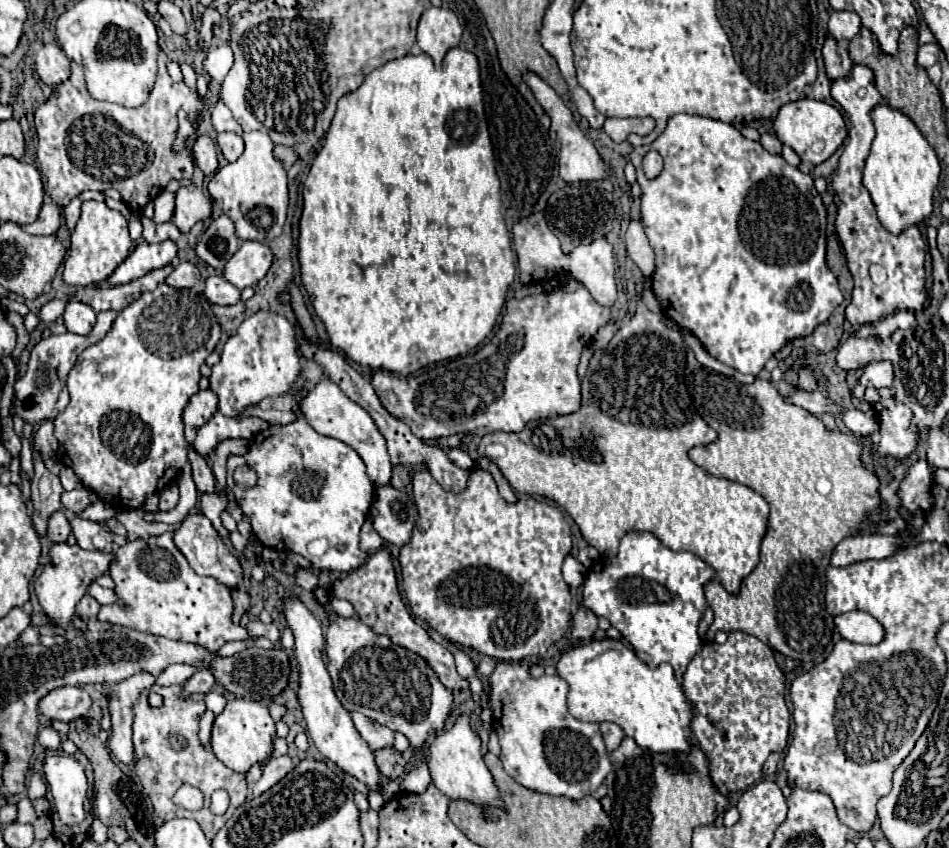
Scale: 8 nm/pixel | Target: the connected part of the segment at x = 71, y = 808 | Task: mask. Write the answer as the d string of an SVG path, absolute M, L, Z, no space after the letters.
M48 756L44 758L44 778L50 786L50 792L54 796L54 804L58 810L58 816L64 824L80 824L84 810L82 810L82 802L86 798L86 776L84 776L84 766L72 758L72 756Z

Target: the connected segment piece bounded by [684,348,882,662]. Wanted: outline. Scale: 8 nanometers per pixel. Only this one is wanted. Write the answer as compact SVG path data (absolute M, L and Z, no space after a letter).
M688 348L688 354L686 354L686 374L684 374L684 378L686 378L686 388L688 388L690 394L692 394L692 400L694 400L694 406L696 406L696 410L698 410L698 414L704 418L704 422L706 422L708 426L712 426L712 428L718 432L718 440L716 440L716 442L706 444L706 446L694 446L694 448L690 448L690 450L688 450L690 460L692 460L694 464L698 464L700 468L704 468L706 472L718 476L718 478L724 476L724 478L728 478L728 480L734 480L734 482L740 482L740 484L752 488L752 490L758 492L758 494L768 502L768 506L770 506L768 528L766 528L766 534L764 534L764 538L762 538L762 542L760 542L760 562L758 562L758 566L750 572L750 576L746 576L746 578L742 580L740 592L738 592L738 594L728 594L728 592L724 590L724 586L722 586L720 582L716 582L716 580L710 580L710 582L704 584L706 604L710 604L710 608L712 608L712 612L714 612L714 622L710 624L710 628L708 628L708 632L706 632L706 640L714 640L714 634L716 634L718 630L724 630L724 632L742 630L742 632L746 632L746 634L752 634L752 636L760 638L764 644L768 644L770 648L782 652L782 654L788 656L788 658L804 660L804 662L816 662L816 654L818 654L818 660L824 656L824 650L826 650L826 646L830 644L832 632L834 632L834 620L832 620L832 616L826 612L824 600L818 600L818 590L824 590L824 582L826 582L824 570L826 570L826 566L828 566L828 562L830 562L832 550L836 548L836 544L838 544L842 538L854 536L858 530L870 526L868 520L866 520L866 516L868 516L870 512L876 512L876 510L882 506L882 504L880 504L880 494L878 494L880 482L878 482L876 474L868 472L868 470L862 466L862 462L860 462L862 444L860 444L860 440L858 440L854 434L844 434L844 432L840 432L840 430L828 430L828 428L824 426L824 422L822 422L820 418L816 418L814 414L810 414L808 410L800 408L800 406L788 404L788 402L780 396L780 392L778 392L770 382L756 378L752 384L740 384L740 382L734 380L734 378L728 378L728 376L724 376L724 374L718 374L718 372L714 372L714 370L704 368L702 364L698 364L698 360L694 358L694 352L692 352L690 348Z

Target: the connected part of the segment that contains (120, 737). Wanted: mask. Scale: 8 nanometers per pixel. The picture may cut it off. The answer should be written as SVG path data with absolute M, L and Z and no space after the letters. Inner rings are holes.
M134 674L132 678L126 678L120 684L108 686L108 694L110 694L108 710L112 718L112 734L108 738L108 748L120 762L128 766L134 762L132 758L132 720L134 720L132 706L138 702L142 690L150 688L154 680L156 678L152 674Z

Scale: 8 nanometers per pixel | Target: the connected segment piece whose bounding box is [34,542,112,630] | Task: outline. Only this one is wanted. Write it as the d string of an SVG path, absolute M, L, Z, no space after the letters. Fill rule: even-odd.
M66 542L52 544L52 548L48 550L48 562L42 568L42 574L34 580L34 592L38 596L42 612L48 616L48 626L58 626L62 630L68 628L74 616L76 604L84 596L88 584L108 572L110 560L112 560L112 554L104 554L98 550L84 550L78 544L74 546L68 546Z

